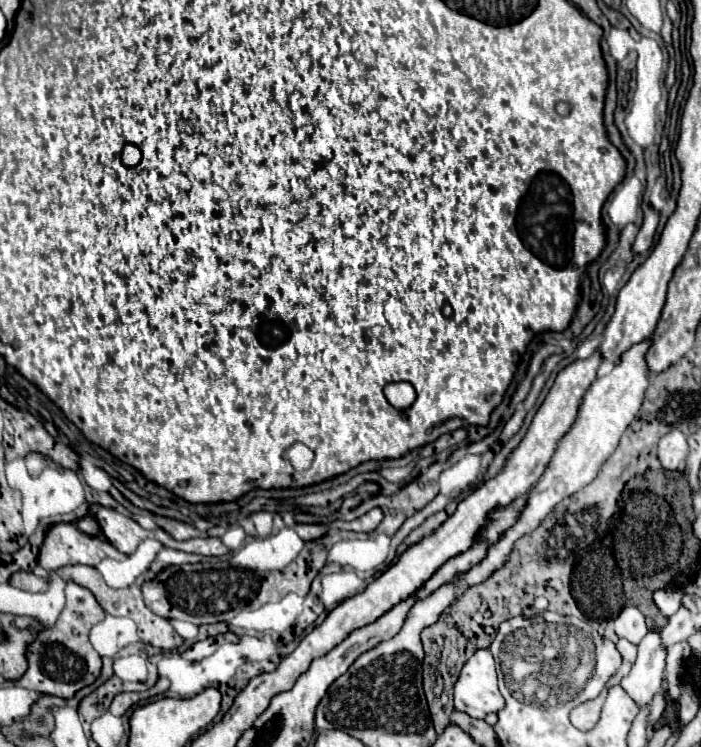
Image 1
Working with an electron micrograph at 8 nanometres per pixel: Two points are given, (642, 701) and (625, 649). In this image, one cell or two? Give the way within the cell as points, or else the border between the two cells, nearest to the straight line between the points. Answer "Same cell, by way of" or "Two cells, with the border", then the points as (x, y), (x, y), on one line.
Two cells, with the border (619, 685), (622, 677), (625, 677), (626, 673), (630, 672), (631, 666), (633, 666), (633, 662), (636, 660), (638, 654), (637, 646)

